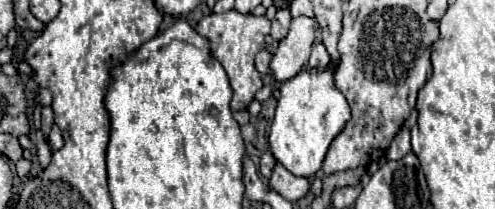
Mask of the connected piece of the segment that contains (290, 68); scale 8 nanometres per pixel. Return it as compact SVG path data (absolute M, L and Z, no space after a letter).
M306 16L292 18L288 36L280 40L280 44L270 60L272 78L276 82L292 80L300 72L300 68L308 62L314 36L316 36L314 18L306 18Z

